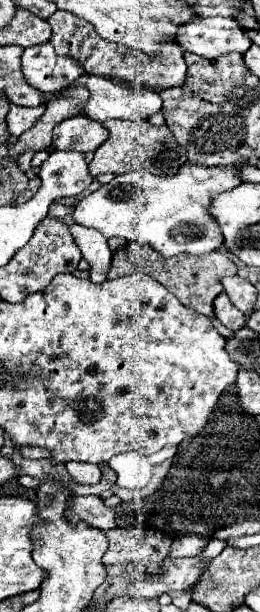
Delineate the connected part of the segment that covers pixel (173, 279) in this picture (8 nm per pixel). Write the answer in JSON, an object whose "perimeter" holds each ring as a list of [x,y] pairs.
{"perimeter":[[[128,243],[126,249],[118,249],[112,255],[112,265],[110,265],[110,271],[108,271],[108,279],[124,277],[124,275],[130,275],[134,271],[142,271],[142,273],[154,277],[172,295],[176,295],[182,305],[188,305],[188,307],[196,309],[198,313],[202,313],[206,317],[214,315],[212,313],[212,301],[216,299],[216,295],[222,293],[220,279],[238,273],[234,261],[222,251],[214,251],[214,253],[200,255],[200,257],[180,253],[180,255],[174,255],[170,259],[164,259],[164,257],[160,257],[160,253],[156,253],[150,247],[144,247],[144,245],[138,245],[138,243]]]}

